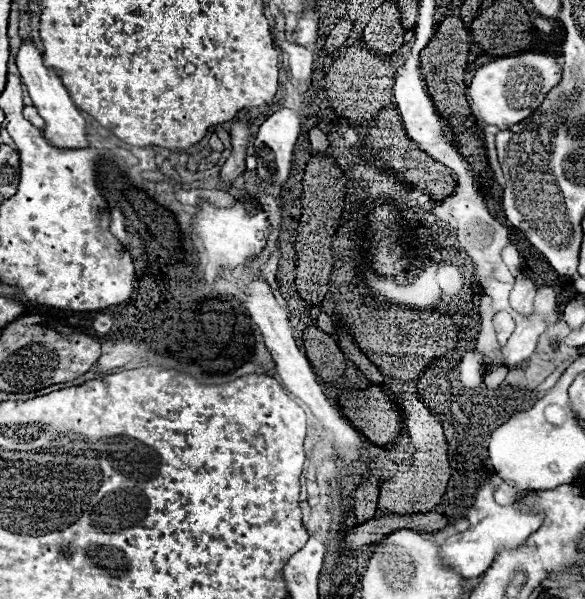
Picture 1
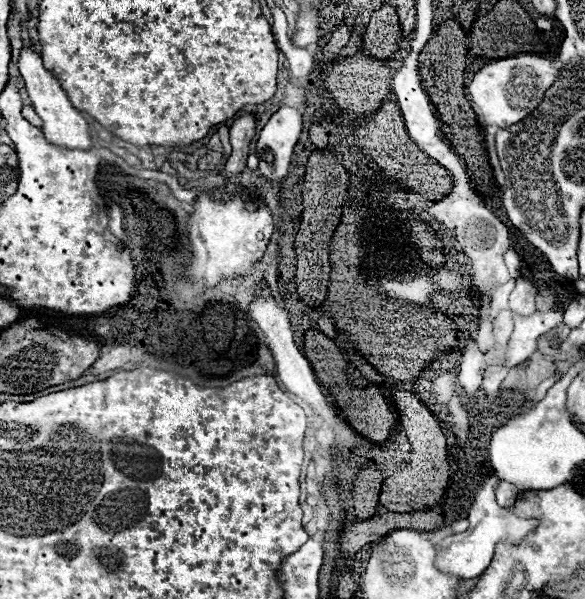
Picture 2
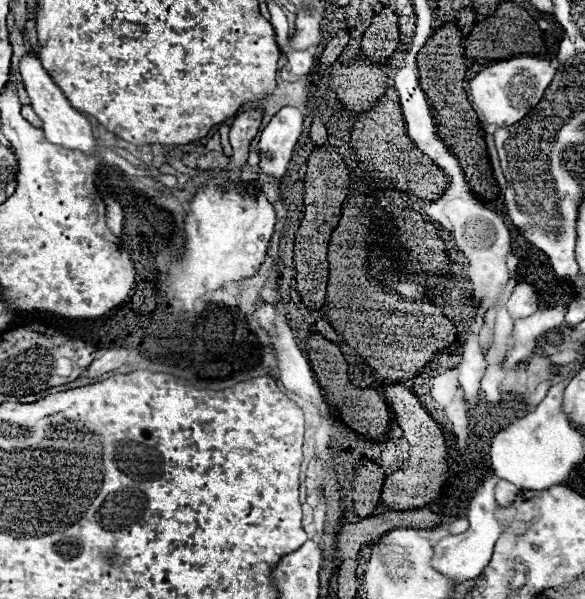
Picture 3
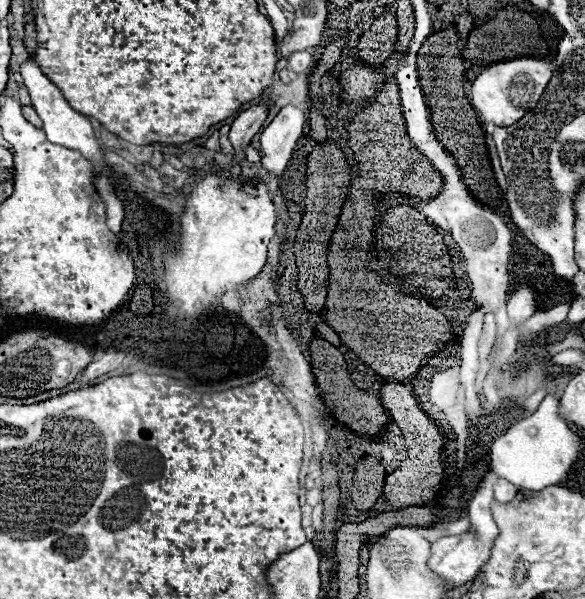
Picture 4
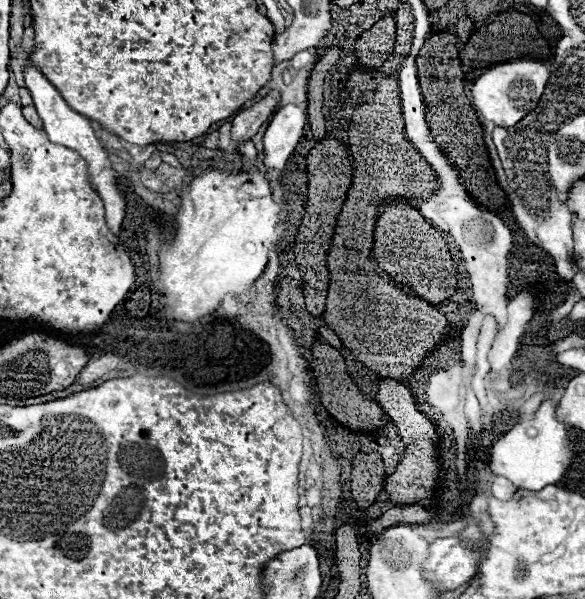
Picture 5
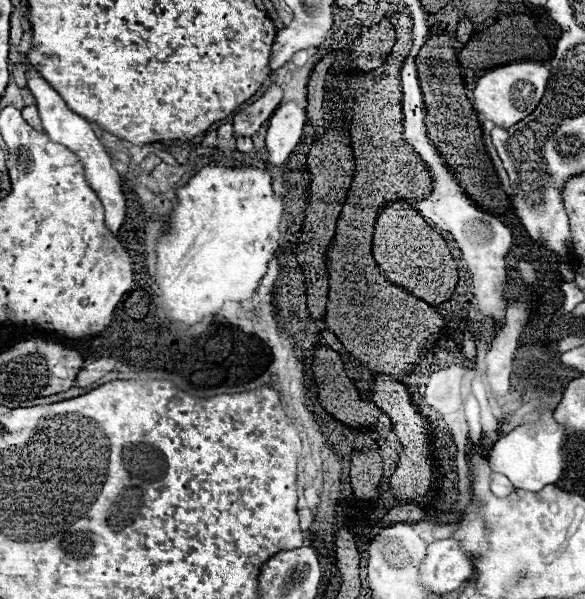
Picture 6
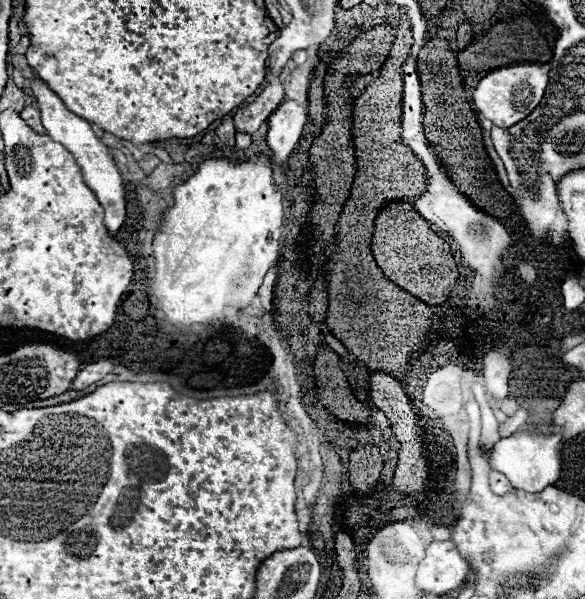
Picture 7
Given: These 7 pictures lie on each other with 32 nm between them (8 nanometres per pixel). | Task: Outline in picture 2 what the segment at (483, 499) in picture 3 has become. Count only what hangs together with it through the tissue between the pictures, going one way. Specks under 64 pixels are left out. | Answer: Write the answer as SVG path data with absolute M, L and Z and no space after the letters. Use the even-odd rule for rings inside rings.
M476 494L476 502L472 504L470 512L468 512L468 520L460 519L459 521L453 522L451 524L451 529L454 534L444 538L442 544L438 544L438 530L433 531L418 531L418 532L428 532L428 540L434 542L436 546L436 566L442 570L442 572L448 572L448 574L454 574L458 576L460 580L472 580L472 578L478 578L492 562L492 556L494 556L494 550L496 550L496 544L500 540L506 540L508 544L518 544L522 542L522 538L526 534L530 534L530 530L534 530L534 526L538 526L538 520L536 518L520 518L512 512L512 508L500 508L494 500L494 494Z

